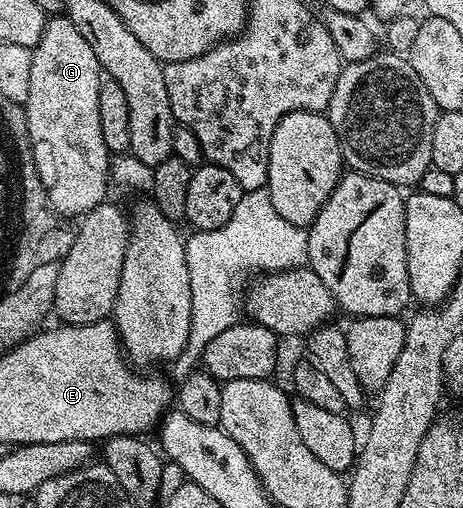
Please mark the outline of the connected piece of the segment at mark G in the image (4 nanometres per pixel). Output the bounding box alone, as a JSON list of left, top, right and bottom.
[23,16,111,216]

